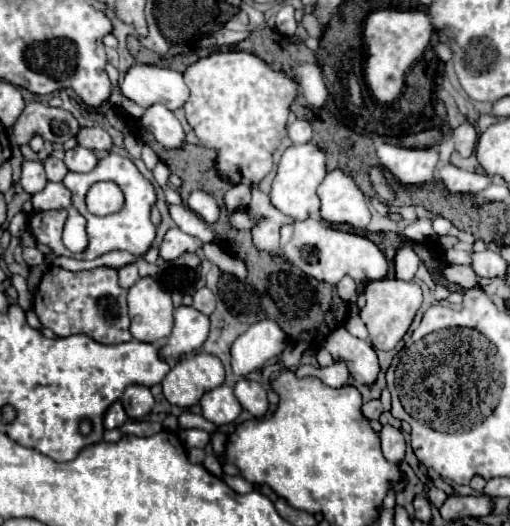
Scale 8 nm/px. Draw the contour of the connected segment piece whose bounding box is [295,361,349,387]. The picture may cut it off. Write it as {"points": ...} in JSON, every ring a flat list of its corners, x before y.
{"points":[[335,361,333,365,329,367,307,367,307,365,301,365,297,371,295,371,297,377,305,377,305,375,321,375,321,379,329,385,329,387,341,387,345,383,349,383,349,369,345,363,341,361]]}

